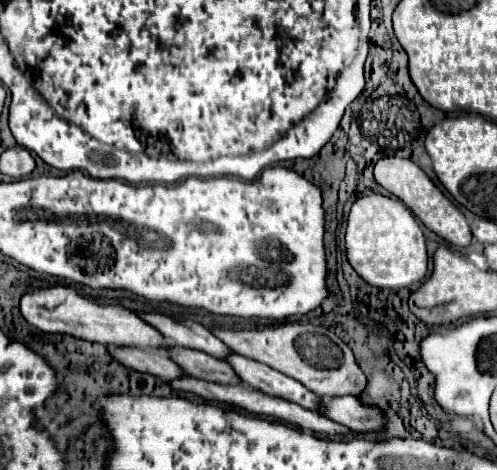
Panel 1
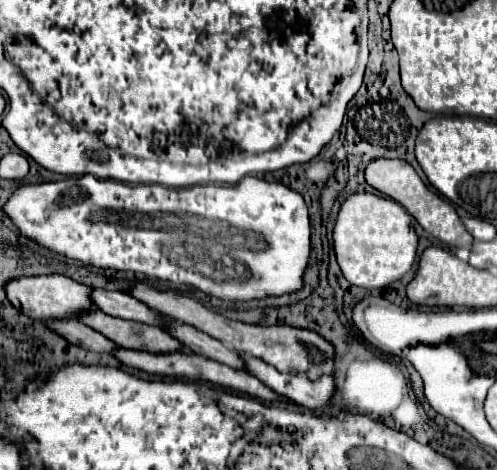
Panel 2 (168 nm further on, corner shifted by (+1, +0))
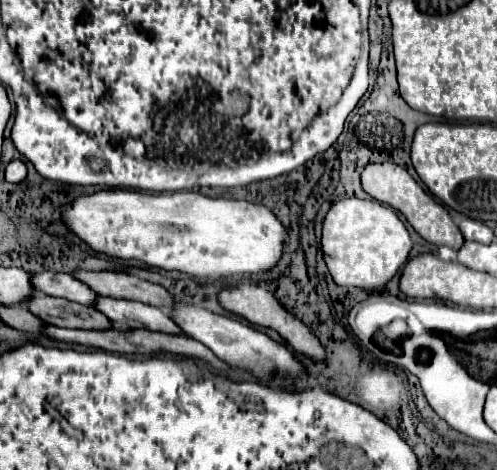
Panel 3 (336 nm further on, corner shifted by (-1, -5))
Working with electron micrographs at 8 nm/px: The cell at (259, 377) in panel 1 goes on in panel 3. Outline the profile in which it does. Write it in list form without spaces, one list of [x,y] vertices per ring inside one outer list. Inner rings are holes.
[[[99,296],[101,302],[97,302],[95,308],[103,310],[107,318],[115,326],[127,326],[127,328],[145,328],[145,330],[161,330],[171,336],[187,336],[169,314],[165,314],[159,308],[133,302],[133,300],[115,300]]]

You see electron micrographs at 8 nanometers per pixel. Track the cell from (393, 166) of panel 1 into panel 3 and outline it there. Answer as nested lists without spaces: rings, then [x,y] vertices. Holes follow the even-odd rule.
[[[385,162],[385,164],[369,164],[363,174],[361,174],[361,184],[363,184],[363,190],[373,196],[375,200],[383,202],[383,204],[389,204],[391,208],[395,208],[397,212],[401,212],[409,224],[421,234],[421,238],[425,238],[427,242],[431,244],[437,244],[437,246],[449,246],[453,250],[459,250],[463,244],[465,244],[465,238],[461,234],[461,230],[455,226],[455,222],[451,220],[449,212],[441,206],[441,202],[437,198],[433,198],[429,192],[425,192],[411,176],[409,172],[399,166],[399,164],[391,164],[391,162]]]

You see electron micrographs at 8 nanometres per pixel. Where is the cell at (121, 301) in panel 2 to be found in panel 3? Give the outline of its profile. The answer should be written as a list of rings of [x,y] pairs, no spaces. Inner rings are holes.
[[[41,272],[33,276],[33,284],[37,286],[37,292],[47,296],[65,298],[83,306],[95,306],[97,292],[91,290],[85,282],[69,276],[69,274],[57,274],[57,272]]]

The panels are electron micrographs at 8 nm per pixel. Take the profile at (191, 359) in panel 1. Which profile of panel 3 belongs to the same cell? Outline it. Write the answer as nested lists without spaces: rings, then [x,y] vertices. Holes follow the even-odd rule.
[[[35,294],[29,300],[29,310],[51,326],[79,330],[111,330],[113,322],[97,308],[81,306],[63,298]]]

